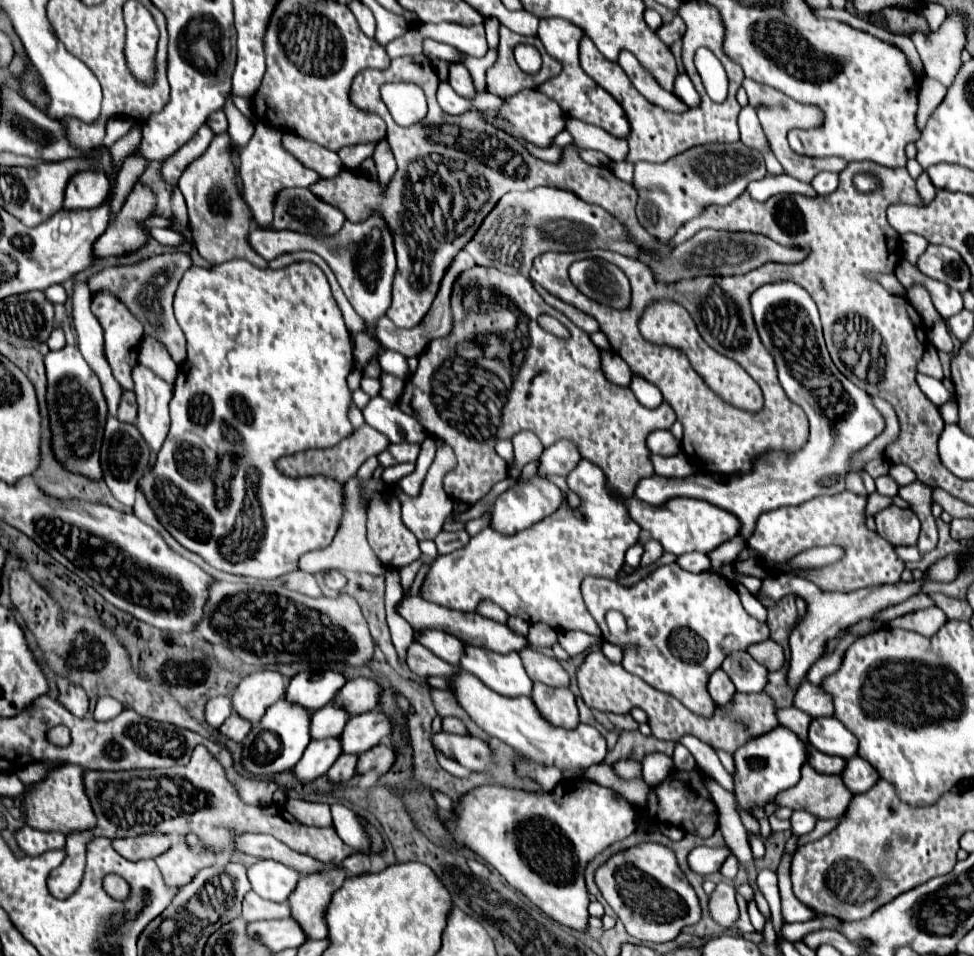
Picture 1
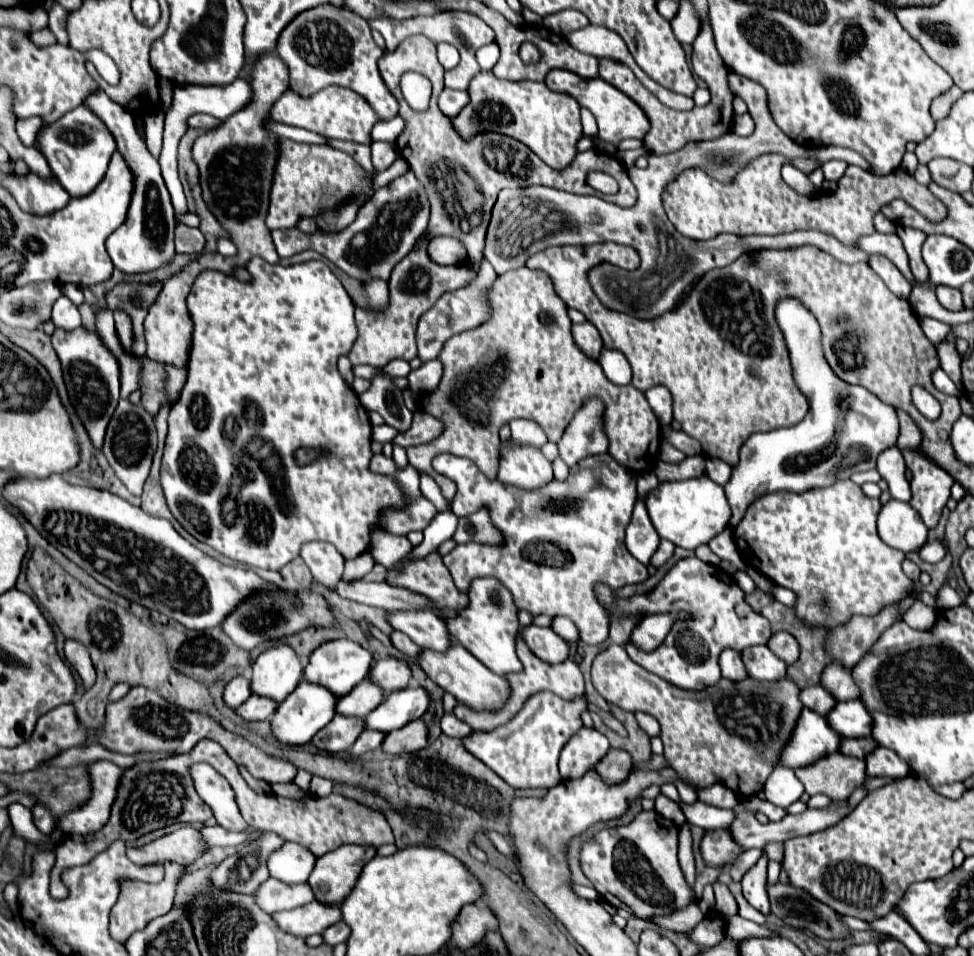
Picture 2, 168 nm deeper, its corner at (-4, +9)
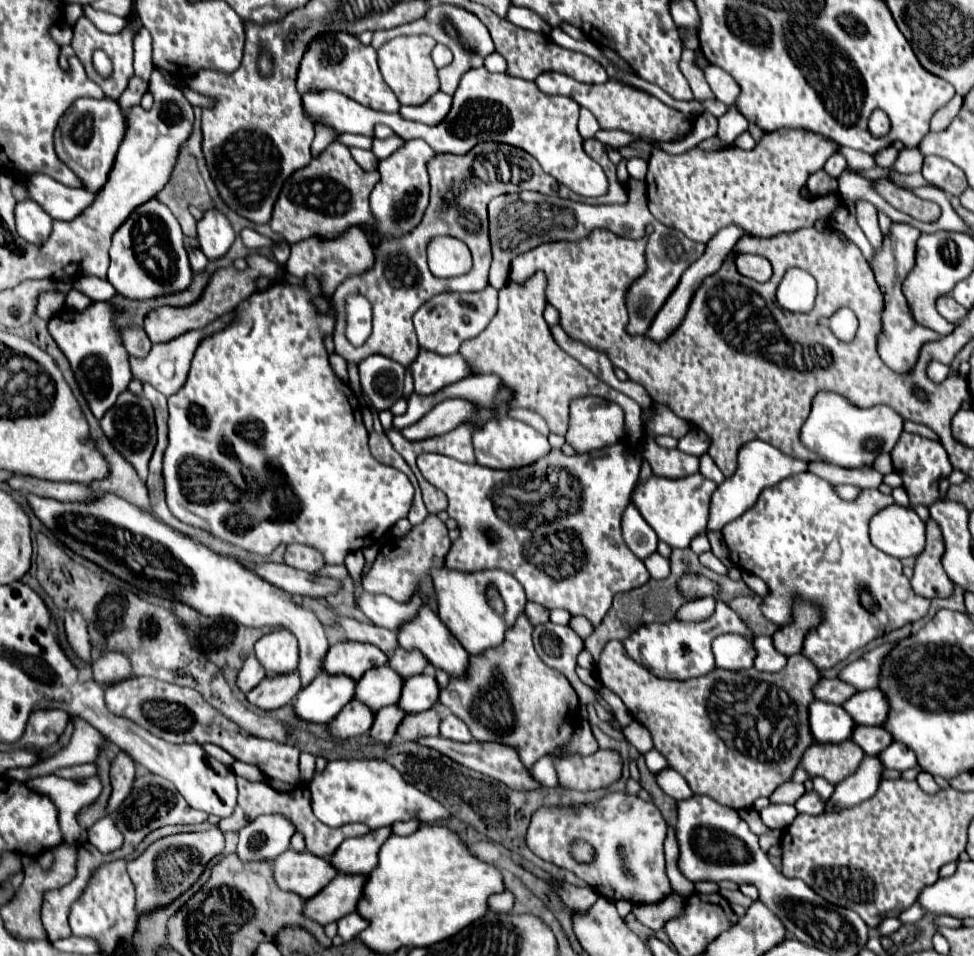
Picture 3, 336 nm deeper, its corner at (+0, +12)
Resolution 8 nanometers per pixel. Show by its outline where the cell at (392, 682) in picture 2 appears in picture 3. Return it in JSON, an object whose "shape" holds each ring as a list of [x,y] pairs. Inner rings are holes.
{"shape":[[[397,648],[395,654],[389,658],[389,666],[399,672],[403,678],[421,674],[429,664],[427,658],[423,658],[423,654],[419,654],[419,650],[401,650]]]}

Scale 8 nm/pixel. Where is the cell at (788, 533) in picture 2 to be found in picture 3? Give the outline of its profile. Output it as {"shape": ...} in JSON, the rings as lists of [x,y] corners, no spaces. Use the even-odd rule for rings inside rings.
{"shape":[[[803,472],[793,474],[791,478],[785,478],[783,482],[763,490],[751,510],[747,510],[741,518],[729,522],[721,530],[733,564],[759,576],[767,584],[769,594],[763,596],[759,608],[769,622],[783,626],[791,620],[793,594],[815,602],[823,610],[825,622],[817,630],[809,632],[803,644],[803,654],[819,668],[835,666],[851,652],[867,646],[871,640],[899,630],[905,624],[917,622],[929,610],[931,602],[911,590],[909,580],[901,570],[901,562],[883,554],[869,540],[869,520],[889,504],[893,504],[893,496],[885,496],[879,490],[861,490],[853,502],[845,502],[833,492],[833,486],[829,482],[815,474]],[[831,542],[839,546],[839,556],[835,562],[829,562],[825,558],[825,550],[831,546]]]}

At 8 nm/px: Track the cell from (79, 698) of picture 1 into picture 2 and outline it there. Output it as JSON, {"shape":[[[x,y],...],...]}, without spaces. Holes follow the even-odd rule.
{"shape":[[[65,641],[65,657],[71,663],[71,667],[79,673],[81,681],[83,681],[83,689],[89,691],[95,683],[95,667],[89,659],[89,653],[83,645],[79,645],[77,641]]]}

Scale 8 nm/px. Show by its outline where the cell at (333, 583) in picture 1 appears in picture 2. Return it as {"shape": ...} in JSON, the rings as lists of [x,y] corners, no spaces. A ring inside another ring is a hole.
{"shape":[[[313,541],[303,547],[305,549],[301,551],[301,557],[307,563],[307,567],[311,569],[315,581],[319,581],[327,587],[333,587],[343,575],[345,559],[339,557],[339,551],[331,543]]]}

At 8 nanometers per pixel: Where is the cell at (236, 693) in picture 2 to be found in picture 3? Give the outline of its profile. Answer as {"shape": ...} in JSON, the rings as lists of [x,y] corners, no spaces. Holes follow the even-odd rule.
{"shape":[[[251,654],[251,656],[245,660],[245,664],[243,664],[241,672],[239,672],[237,686],[239,686],[241,692],[249,692],[249,690],[253,690],[265,676],[267,676],[267,672],[263,670],[263,666],[259,666],[259,660],[255,658],[255,654]]]}

